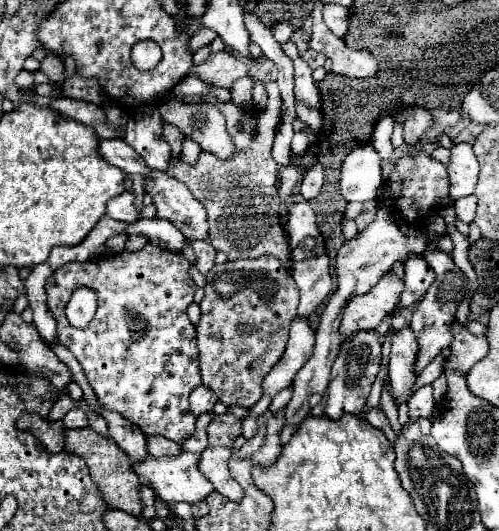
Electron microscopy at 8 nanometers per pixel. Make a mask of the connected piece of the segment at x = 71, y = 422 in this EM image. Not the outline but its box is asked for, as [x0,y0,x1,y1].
[63,408,89,428]

